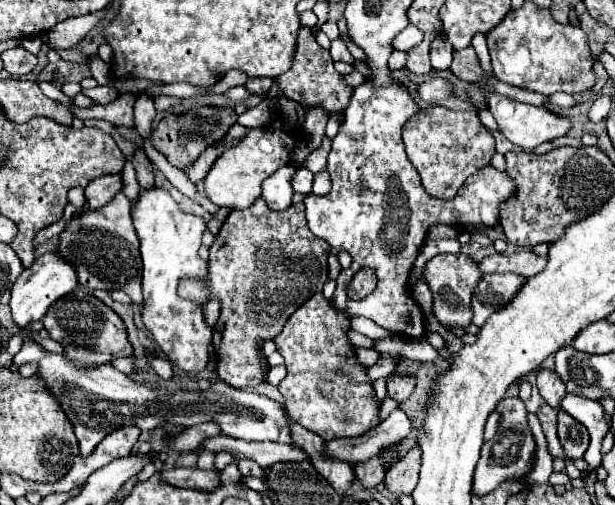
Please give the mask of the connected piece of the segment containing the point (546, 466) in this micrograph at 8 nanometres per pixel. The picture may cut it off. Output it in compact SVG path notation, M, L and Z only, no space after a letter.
M527 412L527 420L531 426L531 432L535 436L535 444L537 444L537 460L535 460L535 468L529 472L529 476L525 476L527 484L549 484L549 476L553 472L553 456L547 450L547 440L545 434L541 430L541 422L537 418L537 414Z

